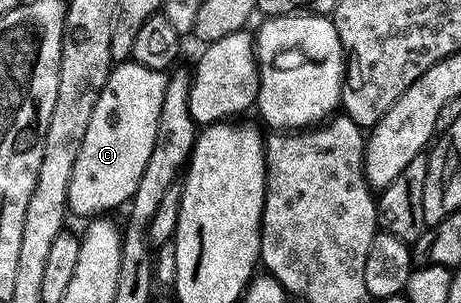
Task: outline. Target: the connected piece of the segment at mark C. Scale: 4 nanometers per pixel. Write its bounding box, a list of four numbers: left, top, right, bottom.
[69,62,169,218]

